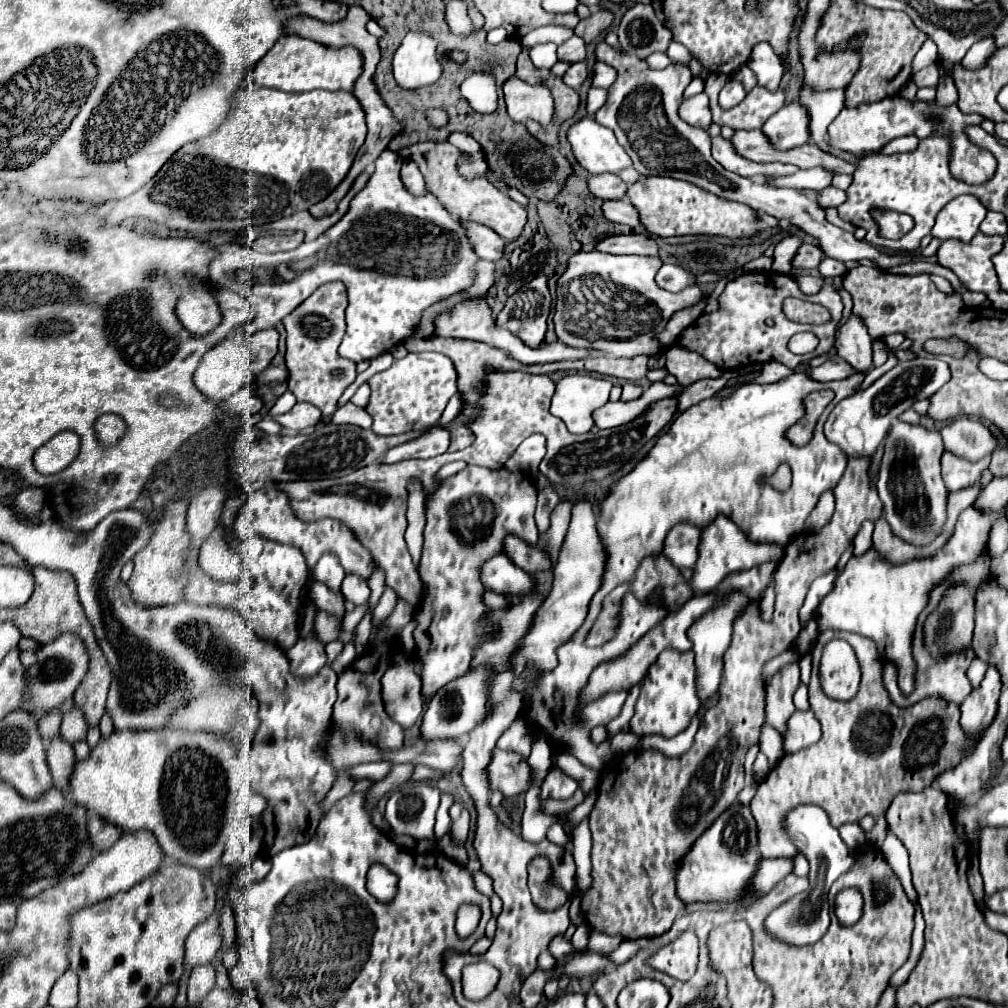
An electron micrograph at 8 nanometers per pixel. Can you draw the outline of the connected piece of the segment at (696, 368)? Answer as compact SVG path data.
M679 344L669 346L665 356L667 356L665 368L669 370L669 374L673 374L677 378L677 384L681 388L687 388L703 378L719 378L723 374L719 368L711 366L709 362L703 362L703 358L699 358L699 354L691 354L691 352L683 350Z

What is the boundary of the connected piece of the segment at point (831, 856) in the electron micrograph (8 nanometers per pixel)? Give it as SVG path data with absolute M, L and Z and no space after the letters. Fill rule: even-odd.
M797 806L793 808L785 820L783 820L783 830L793 842L793 846L799 850L801 856L805 856L811 864L811 878L827 878L827 876L839 876L847 872L855 858L853 852L843 844L837 828L829 824L827 814L819 806Z

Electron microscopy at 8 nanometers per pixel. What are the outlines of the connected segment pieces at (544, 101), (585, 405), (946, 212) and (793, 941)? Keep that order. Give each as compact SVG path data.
M514 76L504 84L503 92L507 113L514 122L531 119L545 126L551 120L553 98L543 84L529 86Z
M563 376L551 400L551 414L561 418L571 434L585 434L593 428L593 410L609 400L611 386L611 380L605 376Z
M959 196L943 206L943 210L937 214L933 236L941 240L955 238L961 242L969 242L979 232L979 224L983 222L985 214L987 208L979 202L979 198Z
M809 890L793 896L791 900L787 900L785 904L777 906L763 922L765 930L775 936L779 942L785 942L789 946L811 946L815 942L819 942L827 928L829 928L829 902L827 902L827 894L829 890L821 890L819 894L813 890L813 902L809 900Z

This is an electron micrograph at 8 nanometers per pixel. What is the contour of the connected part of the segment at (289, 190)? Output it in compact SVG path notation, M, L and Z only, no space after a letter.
M239 88L237 94L231 98L231 112L227 114L225 122L207 138L195 140L191 144L185 144L183 148L179 148L169 162L151 178L151 182L147 182L141 190L137 190L135 194L127 196L125 200L117 202L115 206L115 214L117 218L129 218L129 216L145 216L151 218L159 224L165 224L169 228L175 230L183 230L183 232L191 232L191 234L201 234L201 232L215 232L215 230L235 230L235 222L239 222L239 230L247 228L247 226L255 226L255 224L267 224L273 220L279 220L283 216L291 216L293 212L299 210L309 210L311 204L323 200L349 172L353 158L357 154L357 150L363 146L365 142L365 134L367 134L367 126L365 126L365 114L357 102L357 98L347 92L347 90L311 90L311 92L281 92L281 90L273 90L273 88Z

